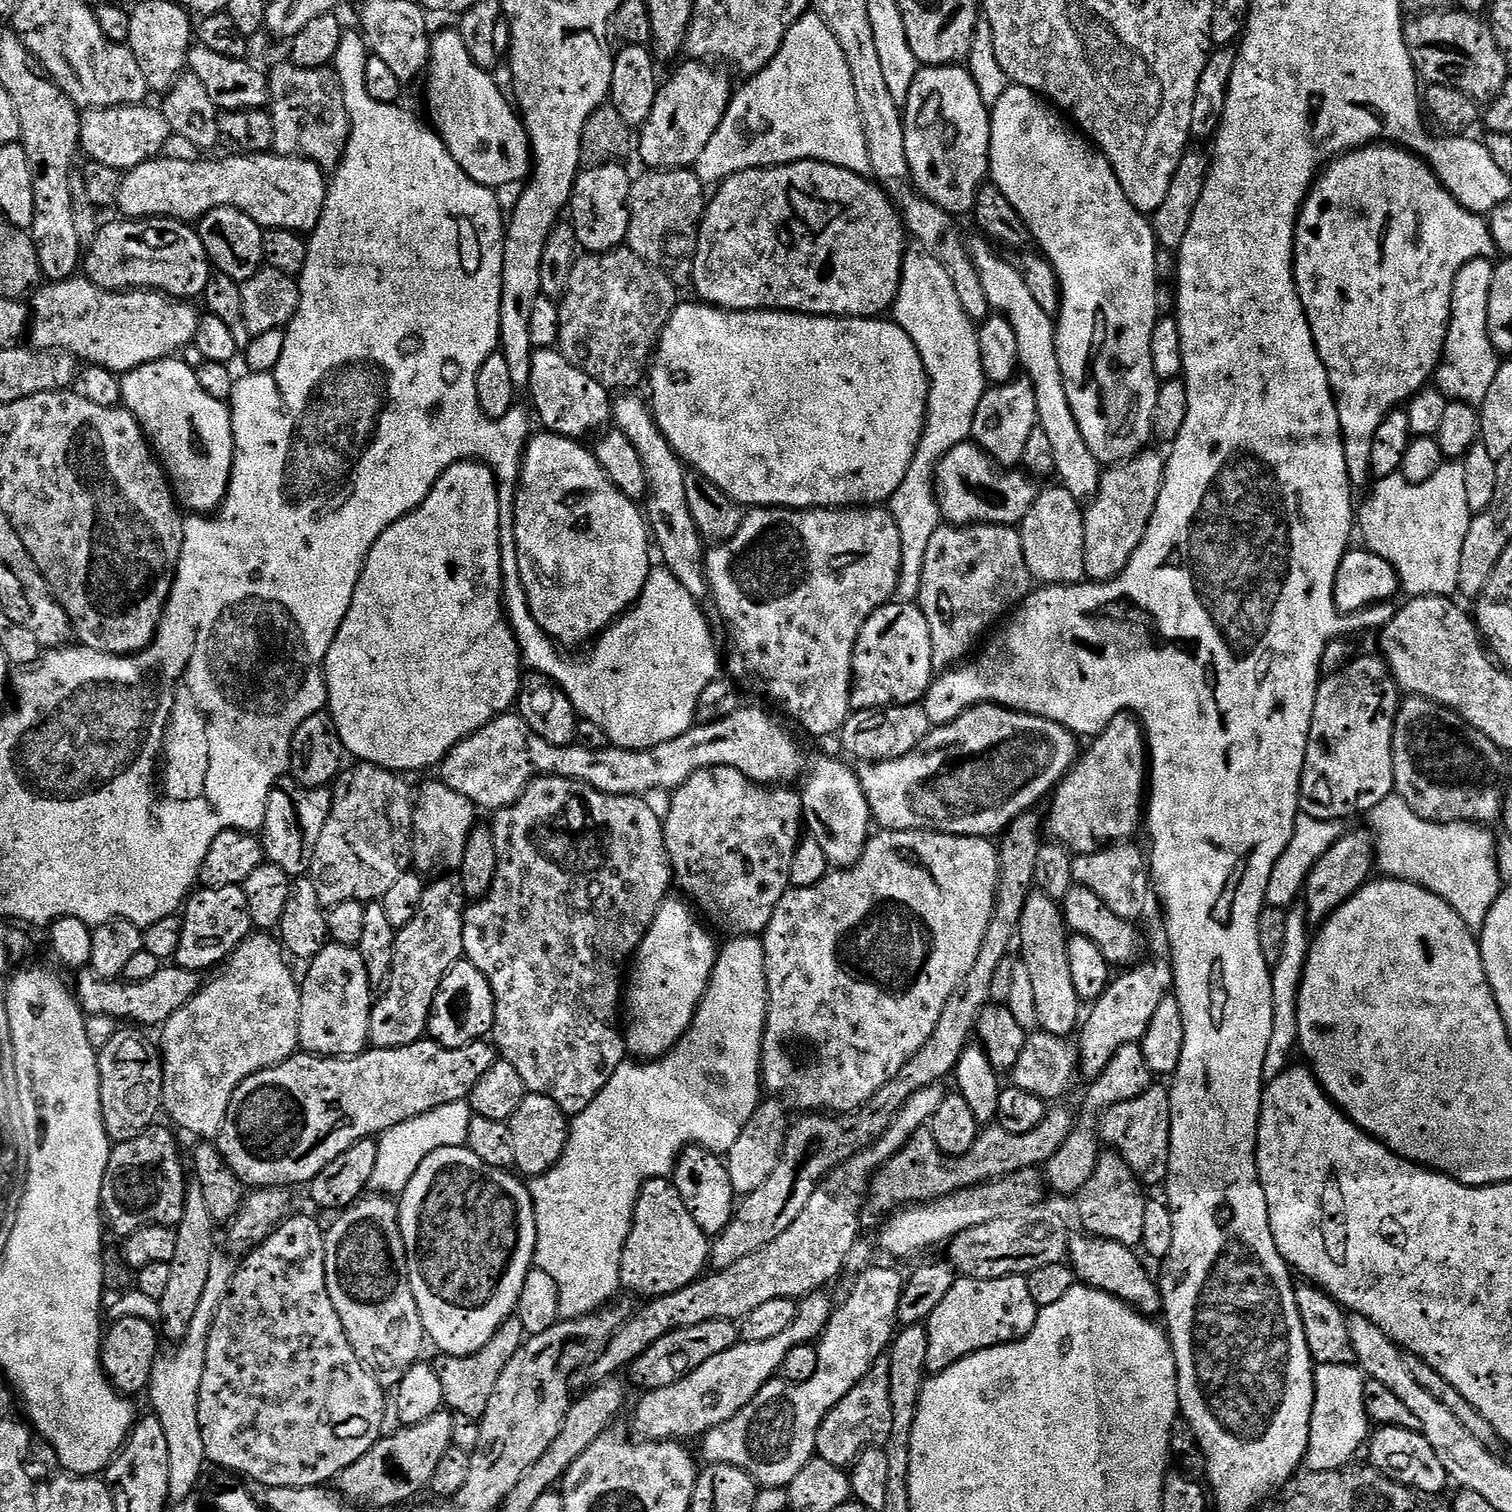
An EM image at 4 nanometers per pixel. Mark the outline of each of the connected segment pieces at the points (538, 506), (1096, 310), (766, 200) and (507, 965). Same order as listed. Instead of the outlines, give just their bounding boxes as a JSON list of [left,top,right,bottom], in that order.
[[510,430,654,645],[990,86,1161,466],[690,160,906,318],[462,774,674,1105]]

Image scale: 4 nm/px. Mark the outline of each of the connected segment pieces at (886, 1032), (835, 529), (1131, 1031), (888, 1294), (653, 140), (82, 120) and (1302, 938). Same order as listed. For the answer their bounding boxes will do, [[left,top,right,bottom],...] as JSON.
[[762,830,1000,1114],[704,506,902,736],[1078,959,1173,1074],[798,1268,905,1425],[638,58,734,169],[78,103,174,170],[1262,900,1311,1083]]

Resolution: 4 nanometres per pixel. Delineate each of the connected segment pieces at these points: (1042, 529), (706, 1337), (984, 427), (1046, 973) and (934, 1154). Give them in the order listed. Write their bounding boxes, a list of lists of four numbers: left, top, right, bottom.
[[1018,486,1085,585],[626,1320,740,1391],[971,378,1038,470],[1018,894,1082,1038],[874,1108,1074,1205]]

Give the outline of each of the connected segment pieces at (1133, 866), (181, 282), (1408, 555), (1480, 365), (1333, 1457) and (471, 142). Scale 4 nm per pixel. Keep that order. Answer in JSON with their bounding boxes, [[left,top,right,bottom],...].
[[1072,842,1150,922],[82,218,210,298],[1358,462,1474,598],[1434,258,1501,406],[1304,1364,1370,1472],[428,31,532,190]]

